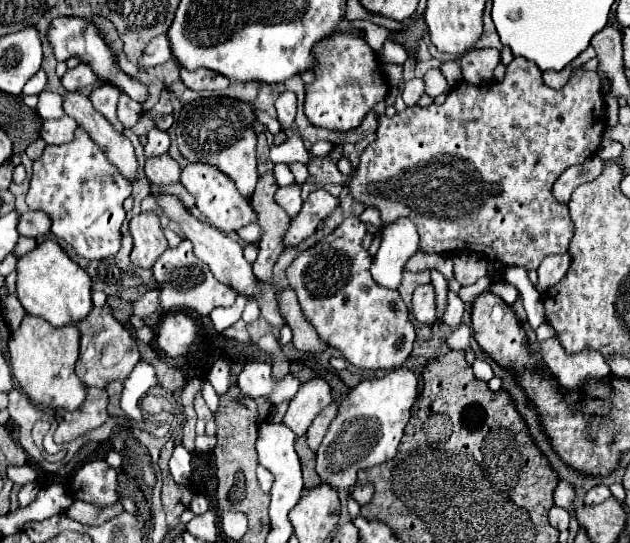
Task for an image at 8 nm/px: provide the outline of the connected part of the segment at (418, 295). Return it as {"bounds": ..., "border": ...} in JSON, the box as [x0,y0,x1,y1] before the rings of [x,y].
{"bounds":[413,283,437,325],"border":[[[431,283],[421,285],[413,293],[413,315],[423,325],[433,325],[437,319],[437,303],[435,289]]]}

